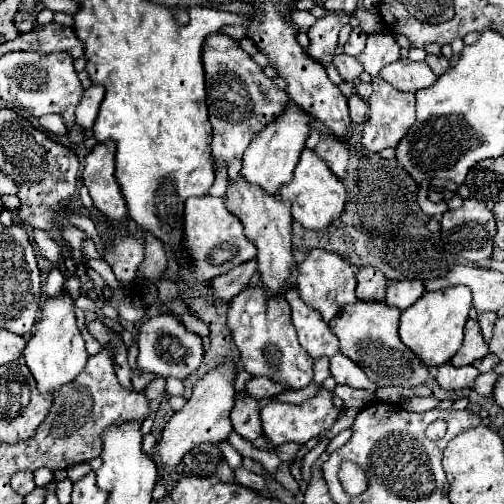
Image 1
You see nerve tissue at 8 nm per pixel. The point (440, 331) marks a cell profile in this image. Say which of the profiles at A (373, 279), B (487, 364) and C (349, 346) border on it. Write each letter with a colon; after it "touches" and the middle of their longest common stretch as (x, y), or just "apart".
A: apart
B: apart
C: touches (407, 346)

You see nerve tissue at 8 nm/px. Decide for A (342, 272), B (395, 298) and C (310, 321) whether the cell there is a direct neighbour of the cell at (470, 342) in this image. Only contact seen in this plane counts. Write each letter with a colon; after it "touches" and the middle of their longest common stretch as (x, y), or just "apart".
A: apart
B: apart
C: apart

